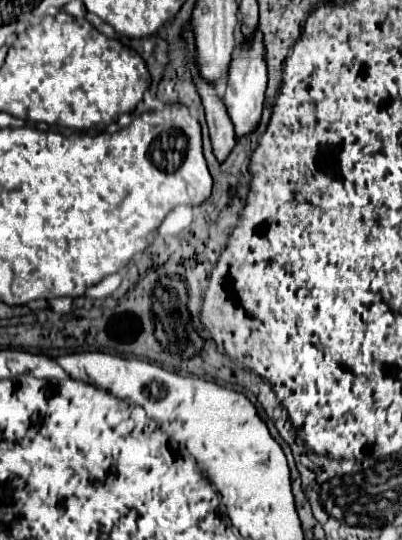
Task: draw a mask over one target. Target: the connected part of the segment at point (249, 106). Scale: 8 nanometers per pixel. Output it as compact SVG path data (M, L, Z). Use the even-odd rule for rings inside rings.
M236 31L238 39L238 51L234 53L234 59L230 63L230 75L226 81L226 91L224 91L224 103L230 113L230 121L234 125L236 137L246 137L254 133L258 127L258 121L262 117L262 103L264 103L264 91L266 91L266 61L264 61L264 47L262 47L262 33L254 33L254 43L244 45L244 37L240 31Z

